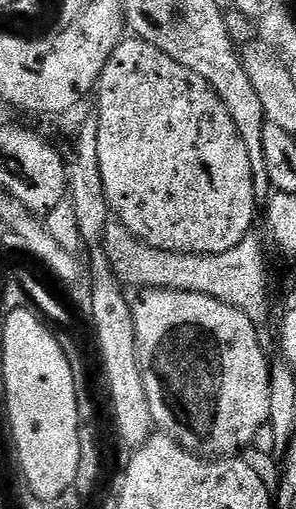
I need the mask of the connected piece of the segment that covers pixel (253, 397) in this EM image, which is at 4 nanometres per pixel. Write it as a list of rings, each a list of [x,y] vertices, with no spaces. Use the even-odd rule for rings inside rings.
[[[149,288],[145,292],[144,298],[140,302],[136,301],[134,305],[135,319],[136,319],[136,337],[137,337],[137,359],[141,367],[142,383],[146,391],[146,399],[149,400],[150,415],[152,416],[153,426],[161,434],[173,437],[174,440],[179,443],[184,449],[187,449],[189,453],[197,454],[205,459],[232,459],[237,456],[243,449],[247,449],[256,440],[255,437],[259,435],[260,428],[267,426],[271,422],[271,383],[269,381],[269,368],[270,360],[264,354],[264,349],[260,346],[260,337],[256,334],[258,329],[257,322],[253,321],[252,318],[247,317],[244,312],[240,309],[235,309],[232,305],[222,303],[217,298],[212,298],[210,295],[198,294],[198,293],[187,293],[186,291],[176,289],[159,289]],[[174,325],[180,325],[180,341],[186,341],[188,337],[192,337],[190,345],[194,345],[196,353],[202,355],[202,359],[206,357],[206,365],[202,365],[202,369],[198,369],[198,373],[192,373],[190,379],[182,379],[182,365],[180,363],[174,363],[174,361],[168,361],[158,349],[158,341],[170,331],[174,329]]]

